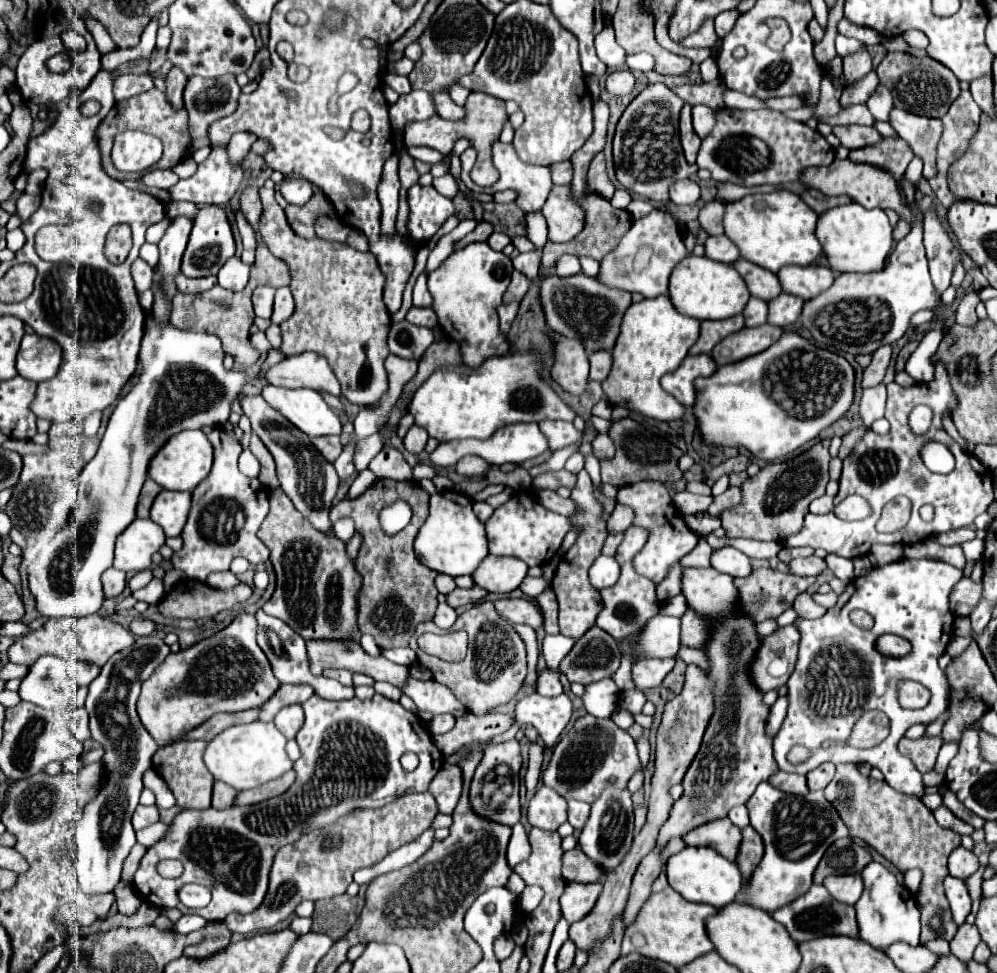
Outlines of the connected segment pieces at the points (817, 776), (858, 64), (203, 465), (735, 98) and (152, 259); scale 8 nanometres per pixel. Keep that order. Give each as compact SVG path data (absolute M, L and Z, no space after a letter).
M821 764L807 774L807 786L809 786L811 792L823 790L833 776L835 776L835 766L833 764Z
M861 50L857 54L851 54L847 58L843 58L843 78L845 78L845 86L851 86L855 82L859 82L863 76L867 76L871 72L871 56L867 54L867 50Z
M183 430L171 436L171 440L167 440L167 444L151 458L149 478L153 478L165 490L191 492L201 480L207 478L211 464L213 464L213 448L207 436L201 430Z
M735 90L725 92L725 106L735 108L735 110L763 110L763 108L767 108L765 100L751 98L751 96L735 92Z
M145 242L145 244L141 246L139 256L141 256L147 264L151 264L153 268L155 268L157 262L159 262L159 250L157 250L157 246L153 246L153 244L149 244L149 242Z

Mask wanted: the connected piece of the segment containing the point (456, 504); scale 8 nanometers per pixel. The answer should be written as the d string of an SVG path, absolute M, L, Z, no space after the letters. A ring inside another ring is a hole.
M455 490L437 492L431 496L429 516L415 536L415 554L421 564L425 564L435 572L449 574L453 578L461 574L473 574L473 570L481 564L481 560L489 554L489 550L487 550L485 526L471 510L471 504L473 500L469 496L459 494Z

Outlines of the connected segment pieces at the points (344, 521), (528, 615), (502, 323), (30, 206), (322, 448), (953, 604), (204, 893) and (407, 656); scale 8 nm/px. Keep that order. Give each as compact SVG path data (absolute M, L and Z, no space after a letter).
M341 518L341 520L337 520L337 522L333 524L333 530L335 530L335 534L337 534L343 542L349 542L349 538L351 538L353 532L355 532L355 524L353 524L351 518Z
M501 598L495 602L497 612L513 624L527 624L533 630L543 626L543 614L539 608L525 598Z
M511 302L511 304L501 304L501 306L497 306L499 328L501 328L503 334L509 332L511 322L513 322L513 318L515 318L515 314L517 314L517 306L519 306L519 302Z
M23 192L17 200L17 214L21 216L21 220L27 220L39 208L39 204L41 204L41 194L33 196L33 194Z
M321 436L321 438L313 438L315 448L319 448L319 452L333 464L337 460L337 456L343 452L343 444L339 440L339 436Z
M961 578L949 596L949 608L957 616L967 616L971 608L975 608L975 600L981 598L981 584L971 582L969 578Z
M187 884L179 892L179 898L187 908L203 908L211 900L211 892L209 892L209 888L205 888L201 884Z
M395 648L395 650L383 650L381 654L383 654L387 660L395 662L395 664L407 664L407 666L411 666L411 664L415 664L415 662L417 662L417 656L415 656L415 652L413 652L411 648Z

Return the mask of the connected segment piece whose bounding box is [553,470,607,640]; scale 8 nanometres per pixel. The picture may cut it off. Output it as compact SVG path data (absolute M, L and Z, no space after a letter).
M581 470L577 474L577 484L571 490L571 500L581 502L577 512L573 516L569 516L571 520L571 528L579 530L577 534L577 542L567 550L565 558L559 562L555 578L553 578L553 590L557 594L557 602L559 602L559 628L563 636L571 636L571 638L581 638L593 624L595 624L595 616L599 614L599 592L589 584L589 568L595 562L595 558L601 554L603 542L607 538L607 526L605 526L605 518L603 518L603 506L599 500L595 500L593 496L593 482L589 478L589 474L585 470Z

